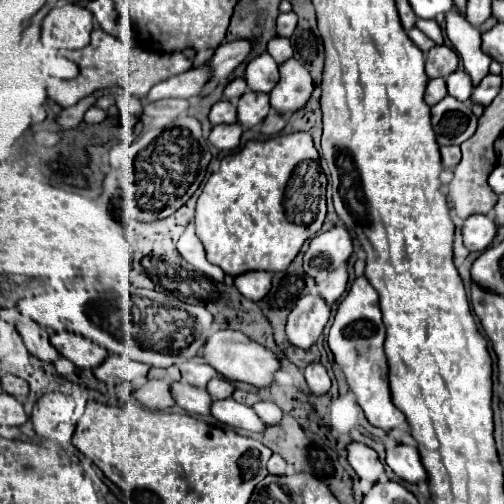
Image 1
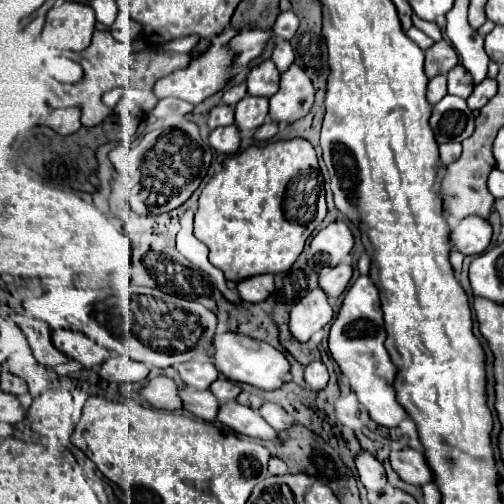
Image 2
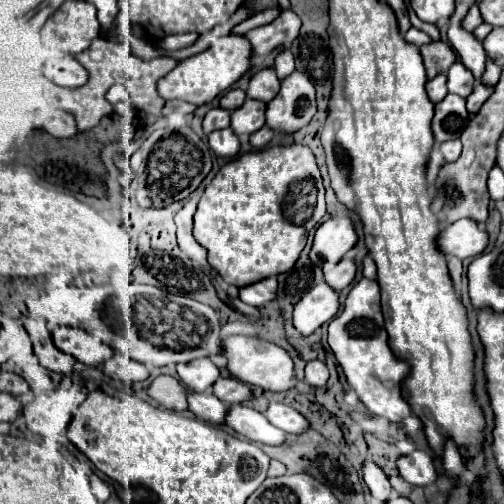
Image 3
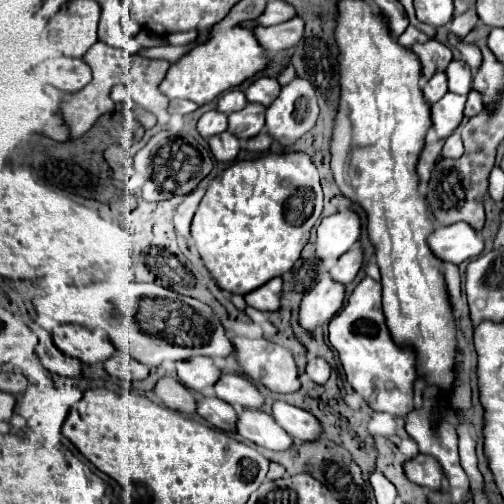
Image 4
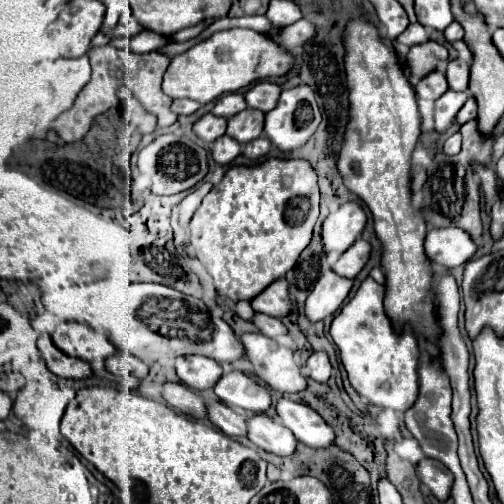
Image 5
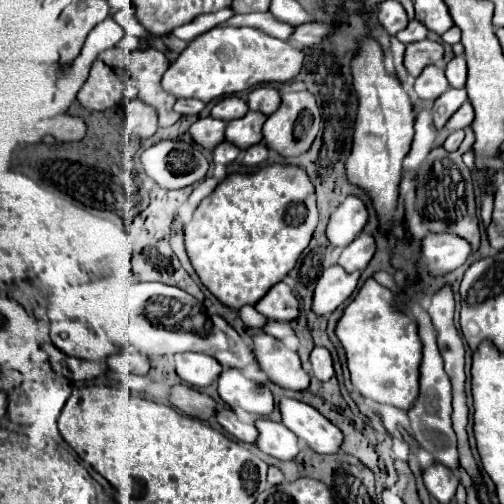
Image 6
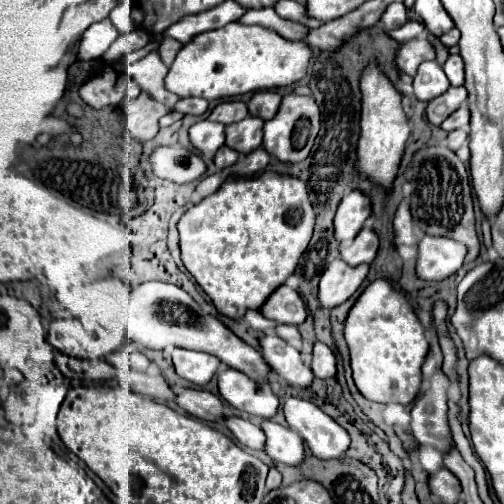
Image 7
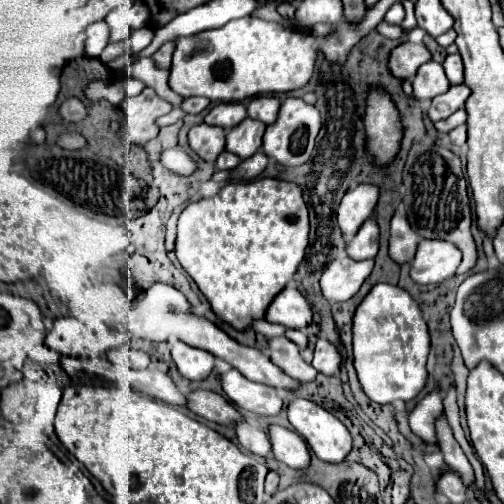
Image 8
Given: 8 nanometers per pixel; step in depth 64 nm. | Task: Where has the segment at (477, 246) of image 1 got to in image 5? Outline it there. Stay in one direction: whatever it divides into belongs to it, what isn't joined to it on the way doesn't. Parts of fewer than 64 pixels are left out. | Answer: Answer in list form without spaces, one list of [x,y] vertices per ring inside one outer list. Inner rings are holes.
[[[434,228],[426,234],[424,250],[432,264],[450,270],[466,264],[474,256],[476,244],[466,232],[460,232],[458,228]]]

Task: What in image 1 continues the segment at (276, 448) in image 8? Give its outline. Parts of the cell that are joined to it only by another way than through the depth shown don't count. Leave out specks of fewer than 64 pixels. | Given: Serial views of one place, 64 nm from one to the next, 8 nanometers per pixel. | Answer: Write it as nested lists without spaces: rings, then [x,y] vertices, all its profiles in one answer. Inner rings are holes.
[[[232,398],[212,402],[212,416],[216,420],[220,420],[222,424],[242,428],[242,430],[248,430],[248,432],[264,432],[268,428],[252,408],[240,404]]]

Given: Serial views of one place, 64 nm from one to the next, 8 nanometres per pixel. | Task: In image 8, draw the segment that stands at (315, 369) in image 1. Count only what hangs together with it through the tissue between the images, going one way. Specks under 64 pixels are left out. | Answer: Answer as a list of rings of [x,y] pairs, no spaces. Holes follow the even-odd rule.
[[[324,336],[318,338],[316,342],[316,350],[314,350],[314,360],[312,366],[322,372],[322,374],[338,374],[340,372],[340,364],[342,364],[342,354],[338,352],[338,348]]]

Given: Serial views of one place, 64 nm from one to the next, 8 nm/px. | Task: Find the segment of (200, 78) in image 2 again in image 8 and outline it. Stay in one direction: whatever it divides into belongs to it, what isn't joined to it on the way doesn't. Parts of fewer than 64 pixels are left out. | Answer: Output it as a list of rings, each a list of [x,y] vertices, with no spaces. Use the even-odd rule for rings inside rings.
[[[254,16],[232,20],[222,28],[176,38],[174,44],[176,48],[170,66],[170,88],[182,98],[206,96],[212,102],[238,102],[258,94],[276,94],[276,92],[290,92],[290,90],[304,88],[314,74],[314,64],[318,58],[316,38],[312,34],[286,28],[278,22],[260,20]]]

